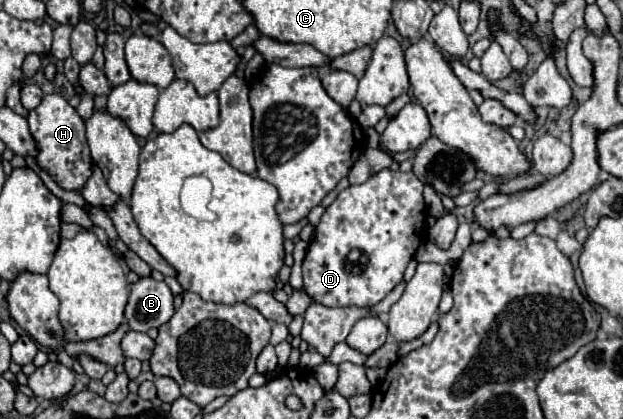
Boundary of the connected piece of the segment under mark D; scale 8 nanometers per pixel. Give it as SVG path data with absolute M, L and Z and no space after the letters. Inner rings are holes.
M383 169L381 173L373 175L367 183L361 183L361 185L351 185L347 189L343 189L337 199L327 207L327 211L323 213L321 217L321 223L317 225L317 231L315 231L315 239L311 241L309 249L307 249L307 255L303 259L303 283L305 283L305 293L315 299L317 303L325 305L325 307L373 307L377 305L381 299L385 299L385 295L403 281L403 271L407 267L407 263L413 259L415 251L419 249L419 245L423 245L423 239L427 235L427 205L425 205L425 199L423 199L423 183L413 175L413 173L403 173L403 171L391 171L391 169ZM357 249L361 251L361 257L357 261L351 261L349 259L349 253Z

